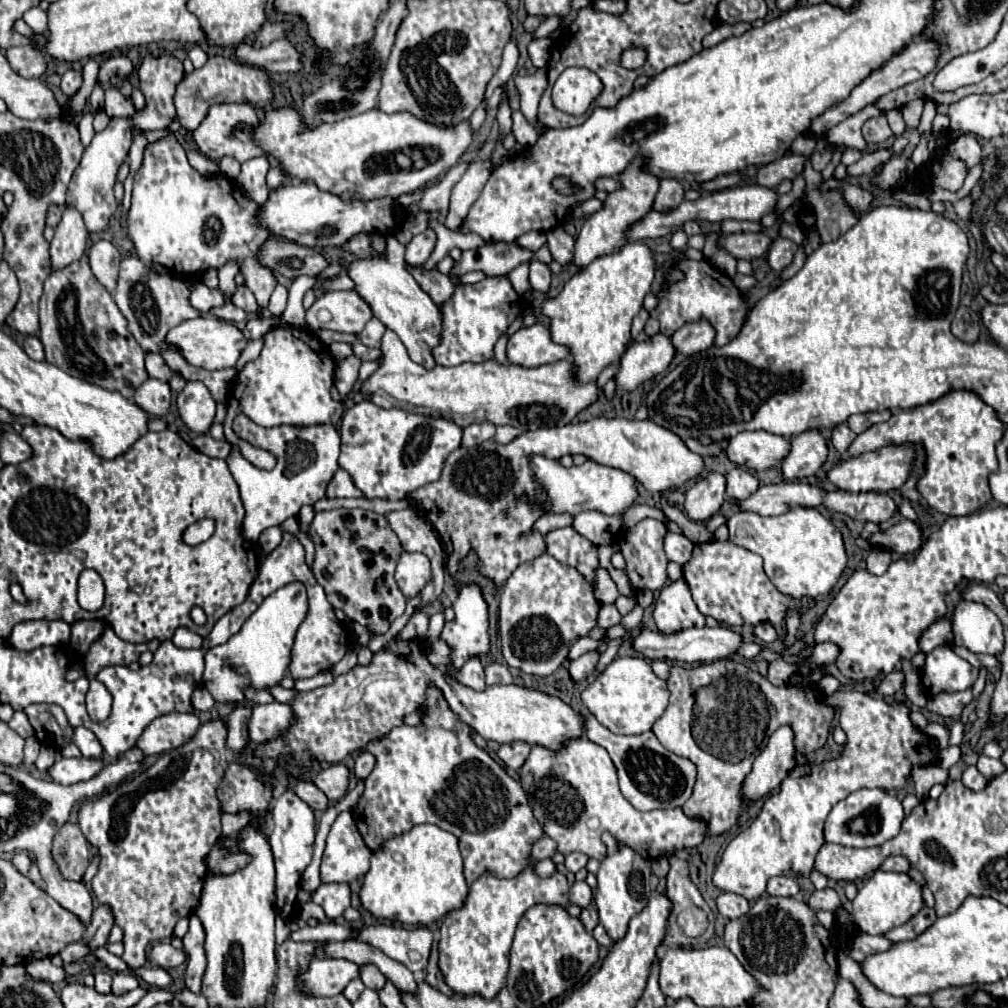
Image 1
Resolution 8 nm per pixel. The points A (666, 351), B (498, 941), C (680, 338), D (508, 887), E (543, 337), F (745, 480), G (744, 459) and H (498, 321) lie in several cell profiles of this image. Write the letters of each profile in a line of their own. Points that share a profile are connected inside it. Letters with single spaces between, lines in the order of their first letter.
A
B D
C
E
F
G
H

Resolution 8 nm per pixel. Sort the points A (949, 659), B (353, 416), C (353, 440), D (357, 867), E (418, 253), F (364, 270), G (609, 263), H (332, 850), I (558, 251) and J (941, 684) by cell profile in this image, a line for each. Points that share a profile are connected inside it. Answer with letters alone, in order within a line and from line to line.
A J
B C
D H
E
F
G
I

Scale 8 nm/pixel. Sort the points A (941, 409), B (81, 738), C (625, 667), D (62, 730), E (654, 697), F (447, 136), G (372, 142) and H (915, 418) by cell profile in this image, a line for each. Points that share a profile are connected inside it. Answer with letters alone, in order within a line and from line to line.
A H
B
C E
D
F G

